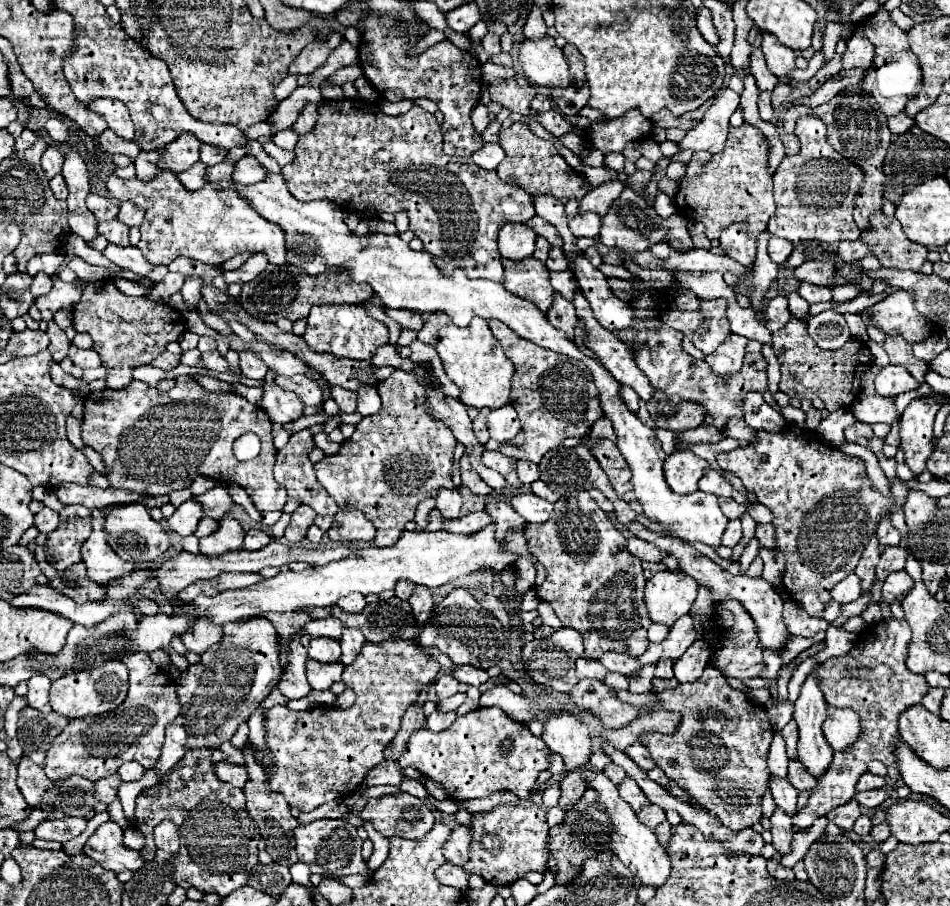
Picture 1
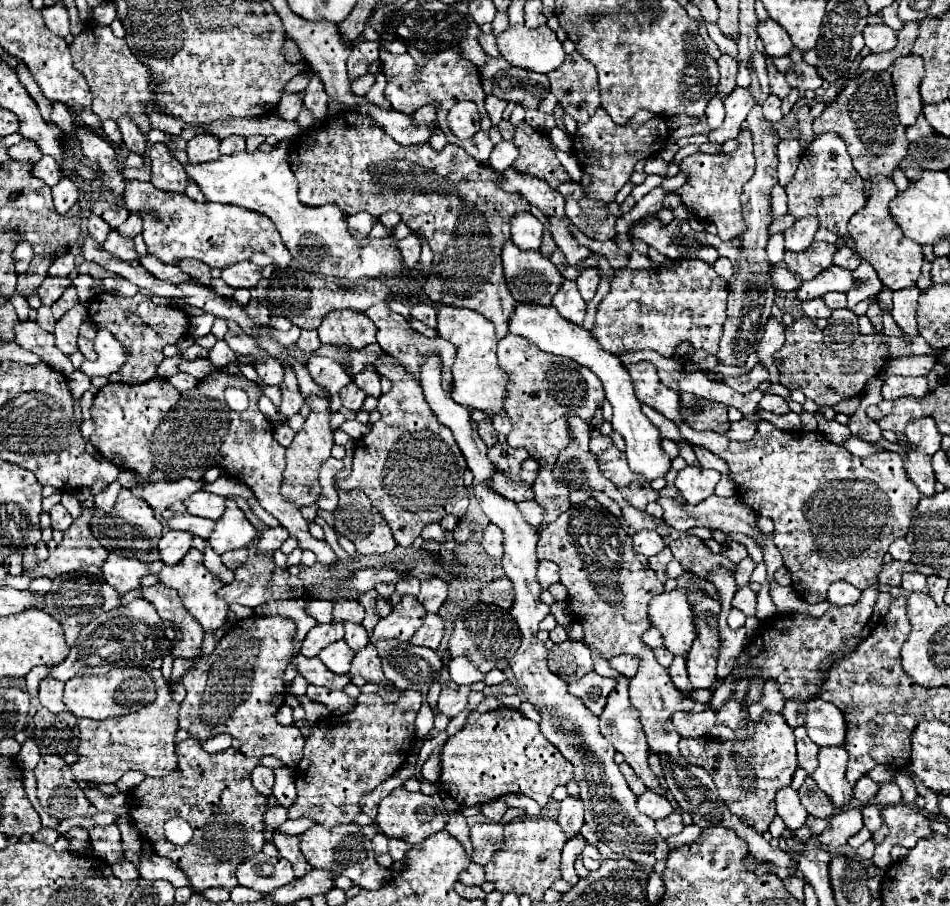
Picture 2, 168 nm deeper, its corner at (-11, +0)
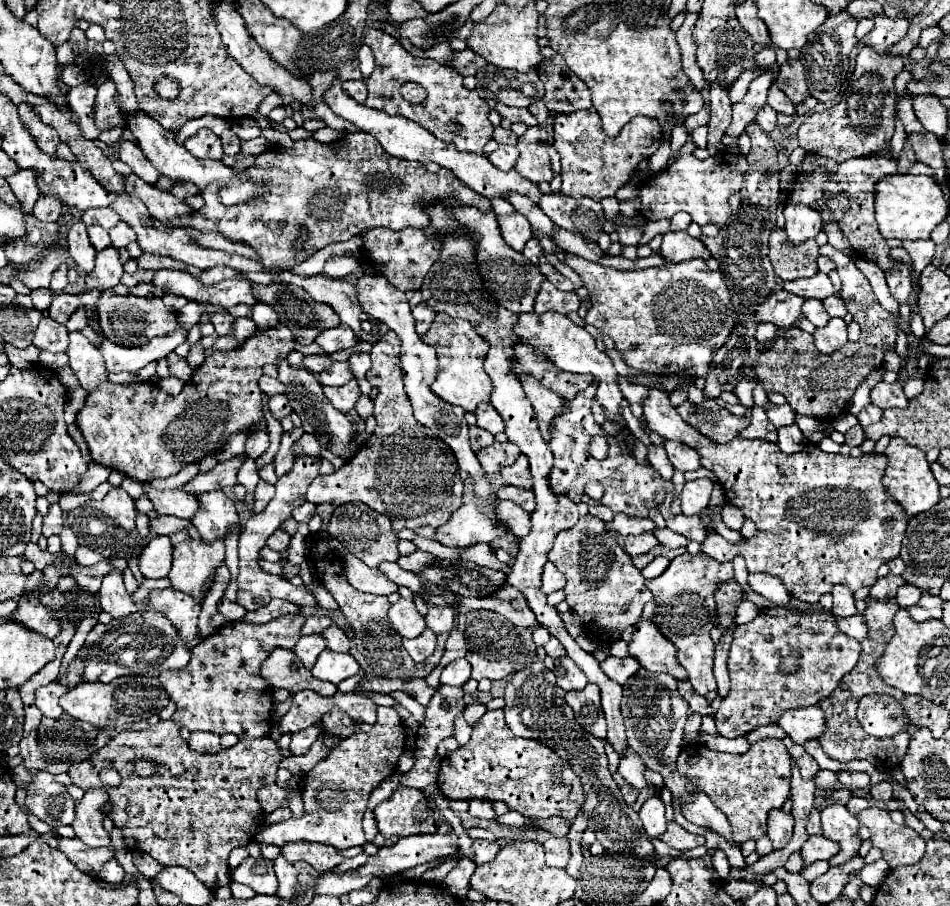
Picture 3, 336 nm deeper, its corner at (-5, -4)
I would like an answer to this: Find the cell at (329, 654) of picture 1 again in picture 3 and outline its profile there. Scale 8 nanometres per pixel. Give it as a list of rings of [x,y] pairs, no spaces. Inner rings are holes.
[[[323,650],[311,672],[315,678],[327,680],[337,686],[339,682],[359,674],[359,670],[361,670],[361,666],[357,664],[357,660],[351,654],[335,654],[331,650]]]

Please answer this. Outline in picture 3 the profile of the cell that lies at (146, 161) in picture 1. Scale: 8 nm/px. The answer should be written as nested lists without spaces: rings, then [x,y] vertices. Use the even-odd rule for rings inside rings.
[[[177,182],[175,188],[171,190],[171,194],[177,196],[177,198],[181,198],[181,200],[185,200],[189,196],[199,194],[199,188],[195,188],[195,184],[191,184],[191,182]]]

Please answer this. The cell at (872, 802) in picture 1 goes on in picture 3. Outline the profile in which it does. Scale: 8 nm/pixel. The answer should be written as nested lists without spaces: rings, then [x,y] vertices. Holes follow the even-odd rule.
[[[891,782],[871,784],[869,792],[871,792],[871,798],[877,800],[879,804],[887,804],[887,802],[893,798],[893,786],[891,786]]]

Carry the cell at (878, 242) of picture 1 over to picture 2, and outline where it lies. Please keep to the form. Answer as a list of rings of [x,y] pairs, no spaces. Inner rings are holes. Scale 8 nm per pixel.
[[[877,180],[877,184],[873,184],[873,192],[871,192],[865,208],[849,220],[849,236],[855,240],[857,252],[863,256],[863,260],[867,260],[869,264],[875,266],[881,282],[889,290],[901,290],[901,288],[915,286],[915,282],[921,274],[921,266],[925,262],[921,246],[917,242],[909,240],[901,232],[901,228],[895,224],[895,218],[891,216],[889,202],[895,196],[897,196],[897,188],[895,188],[893,180]]]

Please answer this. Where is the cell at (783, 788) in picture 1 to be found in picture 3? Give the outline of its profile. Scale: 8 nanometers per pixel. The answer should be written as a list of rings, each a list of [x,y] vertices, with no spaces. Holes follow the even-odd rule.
[[[775,810],[769,816],[769,828],[767,828],[767,836],[773,842],[773,850],[781,850],[793,834],[793,816],[785,814],[783,810]]]

